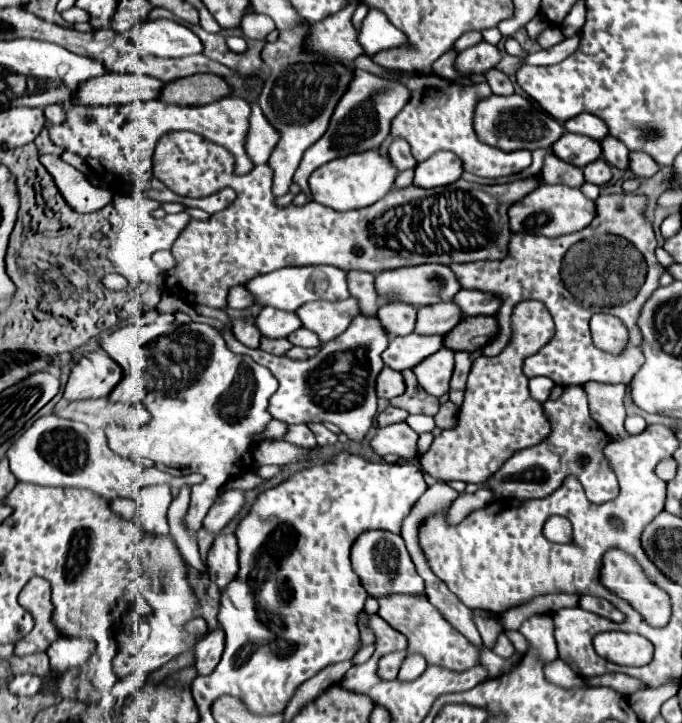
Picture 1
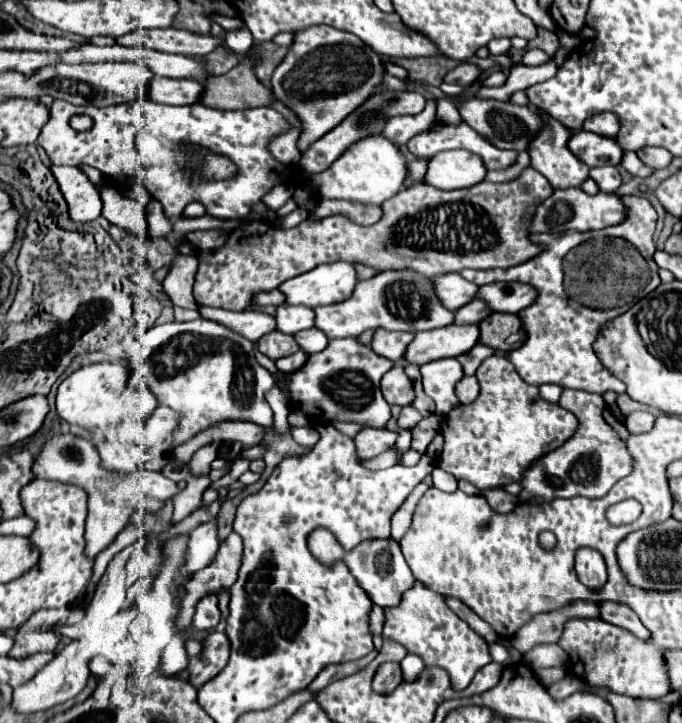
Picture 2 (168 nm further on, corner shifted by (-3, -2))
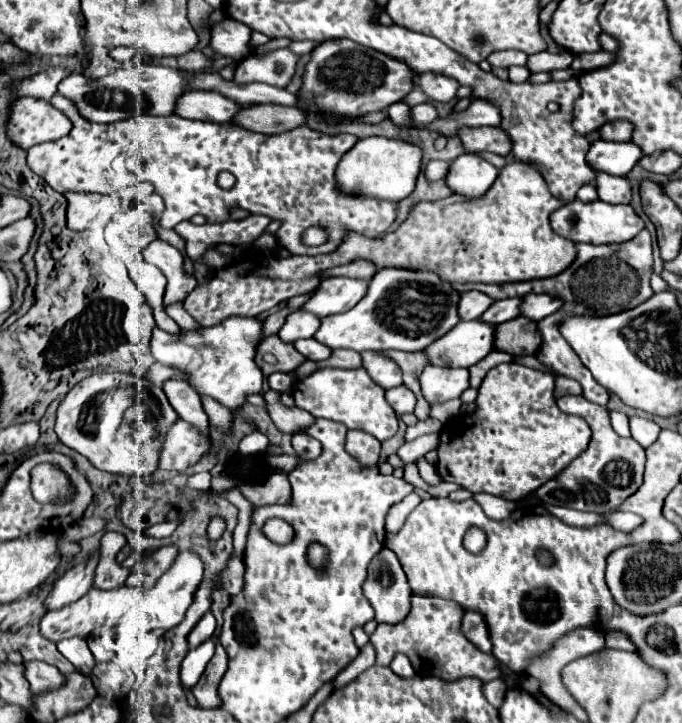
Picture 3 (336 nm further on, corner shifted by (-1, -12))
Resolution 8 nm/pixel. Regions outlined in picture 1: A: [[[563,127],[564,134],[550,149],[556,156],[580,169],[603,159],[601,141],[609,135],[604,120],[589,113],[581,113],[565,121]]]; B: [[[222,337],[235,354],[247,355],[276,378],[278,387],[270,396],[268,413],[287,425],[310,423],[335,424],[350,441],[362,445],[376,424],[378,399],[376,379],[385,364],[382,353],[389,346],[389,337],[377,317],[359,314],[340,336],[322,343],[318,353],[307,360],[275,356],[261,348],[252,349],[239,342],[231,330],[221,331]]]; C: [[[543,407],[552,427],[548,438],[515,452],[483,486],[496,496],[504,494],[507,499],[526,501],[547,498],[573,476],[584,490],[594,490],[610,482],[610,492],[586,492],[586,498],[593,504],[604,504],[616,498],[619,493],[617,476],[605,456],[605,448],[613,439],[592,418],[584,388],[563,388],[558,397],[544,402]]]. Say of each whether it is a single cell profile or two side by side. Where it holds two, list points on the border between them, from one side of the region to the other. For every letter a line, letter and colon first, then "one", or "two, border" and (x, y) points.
A: two, border (565, 131), (582, 133), (600, 141)
B: one
C: one

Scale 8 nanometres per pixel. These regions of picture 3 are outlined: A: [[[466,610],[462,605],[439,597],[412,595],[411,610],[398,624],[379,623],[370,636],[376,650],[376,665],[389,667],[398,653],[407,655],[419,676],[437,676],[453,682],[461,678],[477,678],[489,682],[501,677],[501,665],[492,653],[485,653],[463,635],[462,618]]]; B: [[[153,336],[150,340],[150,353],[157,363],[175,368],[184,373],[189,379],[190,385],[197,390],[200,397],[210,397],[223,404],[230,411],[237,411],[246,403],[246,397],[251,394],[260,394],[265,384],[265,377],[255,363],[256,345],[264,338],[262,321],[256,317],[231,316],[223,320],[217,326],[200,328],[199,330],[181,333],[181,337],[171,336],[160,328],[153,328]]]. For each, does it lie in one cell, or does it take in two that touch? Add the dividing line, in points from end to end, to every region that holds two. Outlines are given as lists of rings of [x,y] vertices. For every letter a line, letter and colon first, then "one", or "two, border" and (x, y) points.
A: one
B: one

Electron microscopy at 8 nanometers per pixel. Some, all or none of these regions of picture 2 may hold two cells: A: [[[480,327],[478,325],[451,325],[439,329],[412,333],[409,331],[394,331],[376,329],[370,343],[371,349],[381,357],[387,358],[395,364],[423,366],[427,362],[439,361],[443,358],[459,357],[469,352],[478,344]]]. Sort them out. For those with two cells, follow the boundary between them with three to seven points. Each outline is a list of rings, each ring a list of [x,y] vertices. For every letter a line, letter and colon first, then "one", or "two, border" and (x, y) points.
A: two, border (415, 333), (406, 345), (405, 352), (402, 355), (402, 363)

